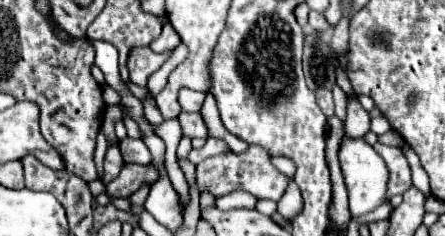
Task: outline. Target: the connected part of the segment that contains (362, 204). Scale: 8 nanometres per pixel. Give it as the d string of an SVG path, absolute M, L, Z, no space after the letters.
M344 137L342 147L340 147L340 165L342 165L342 173L346 179L346 187L348 187L352 217L370 213L384 203L386 185L388 185L390 175L388 175L386 163L382 161L382 157L378 157L378 153L370 145L366 145L362 139L346 139Z

